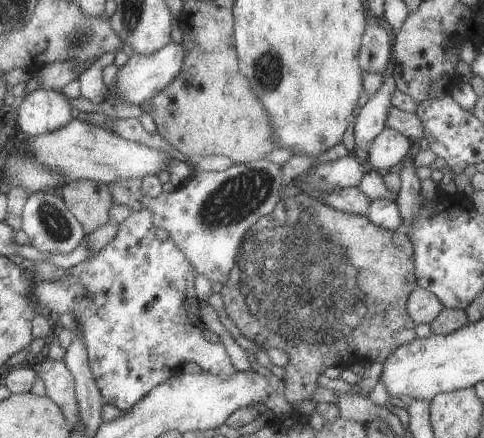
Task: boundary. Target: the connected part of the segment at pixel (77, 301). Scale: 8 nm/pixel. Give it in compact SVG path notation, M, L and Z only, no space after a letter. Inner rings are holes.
M147 208L140 209L136 212L131 212L130 216L123 220L118 226L116 234L113 239L106 246L103 246L98 252L95 252L91 257L76 263L74 266L65 269L65 275L62 279L57 281L42 281L35 280L35 284L32 289L32 296L34 298L36 307L39 310L44 311L49 316L59 316L60 314L70 313L79 328L82 344L84 345L87 363L98 387L100 396L102 397L103 404L112 405L122 412L127 411L131 406L140 400L151 388L154 388L157 384L164 382L173 372L180 369L183 362L194 362L198 364L204 373L211 375L232 376L237 370L232 366L230 357L225 353L224 345L221 342L211 343L206 341L202 336L204 330L198 316L199 311L199 299L195 293L193 280L197 275L197 272L193 270L193 266L190 261L180 252L179 248L172 242L172 239L168 238L165 241L161 241L156 237L154 231L155 226L151 223L150 213Z

